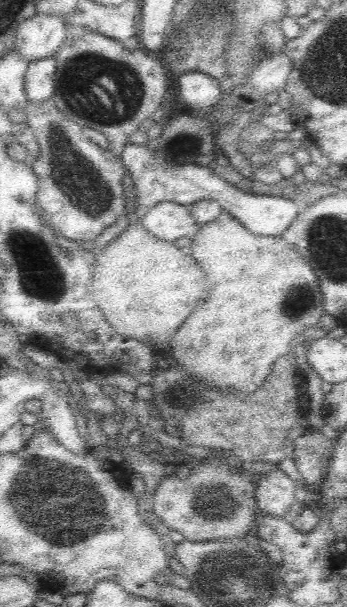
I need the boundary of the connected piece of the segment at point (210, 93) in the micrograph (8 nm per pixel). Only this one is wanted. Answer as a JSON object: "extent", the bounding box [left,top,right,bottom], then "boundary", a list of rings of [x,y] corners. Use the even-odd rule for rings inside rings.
{"extent":[179,72,227,110],"boundary":[[[183,72],[179,78],[180,94],[193,110],[214,106],[227,90],[224,84],[203,72]]]}

